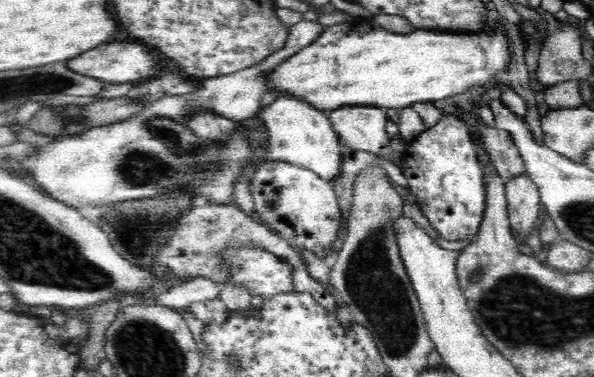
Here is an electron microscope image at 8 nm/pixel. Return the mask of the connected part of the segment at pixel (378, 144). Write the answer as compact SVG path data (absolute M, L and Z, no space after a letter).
M348 105L325 113L338 135L340 144L348 145L350 150L364 150L386 157L392 163L395 157L399 166L402 153L393 154L389 145L385 108Z

